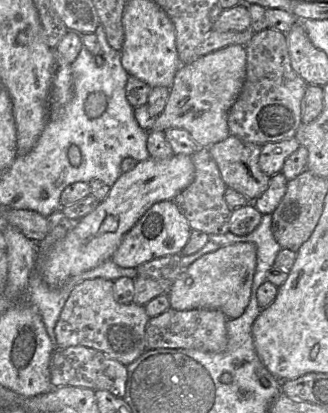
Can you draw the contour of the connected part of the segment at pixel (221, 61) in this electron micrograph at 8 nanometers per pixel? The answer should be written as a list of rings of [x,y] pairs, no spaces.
[[[234,44],[183,64],[178,69],[163,112],[156,117],[152,130],[165,131],[170,128],[184,129],[200,148],[227,139],[231,133],[228,115],[239,98],[247,72],[245,46]]]

